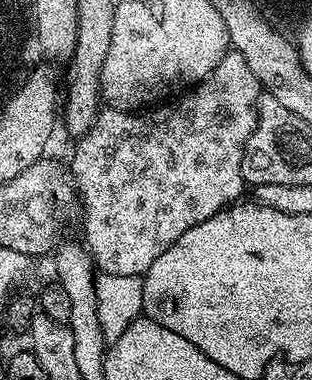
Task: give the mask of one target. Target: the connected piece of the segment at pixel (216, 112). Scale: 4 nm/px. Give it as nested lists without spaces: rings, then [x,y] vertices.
[[[230,49],[212,69],[212,73],[208,73],[206,79],[203,79],[201,83],[193,84],[185,93],[174,97],[179,97],[179,99],[171,98],[169,101],[163,102],[153,109],[143,110],[141,113],[113,109],[99,110],[88,133],[81,135],[75,142],[78,144],[75,145],[74,156],[70,159],[70,171],[74,174],[74,187],[78,190],[79,201],[82,202],[82,231],[86,234],[84,243],[99,272],[145,275],[148,269],[152,269],[152,261],[156,261],[156,257],[160,257],[160,253],[164,253],[164,249],[168,249],[168,245],[172,245],[180,237],[184,237],[184,233],[188,233],[188,229],[192,229],[192,225],[200,225],[200,221],[208,221],[208,217],[212,217],[218,211],[225,211],[227,207],[243,198],[242,158],[244,149],[248,145],[248,137],[252,137],[252,129],[256,129],[258,97],[261,94],[263,94],[263,89],[256,81],[256,73],[252,73],[252,69],[248,69],[248,61],[244,57],[240,57],[238,51]]]

